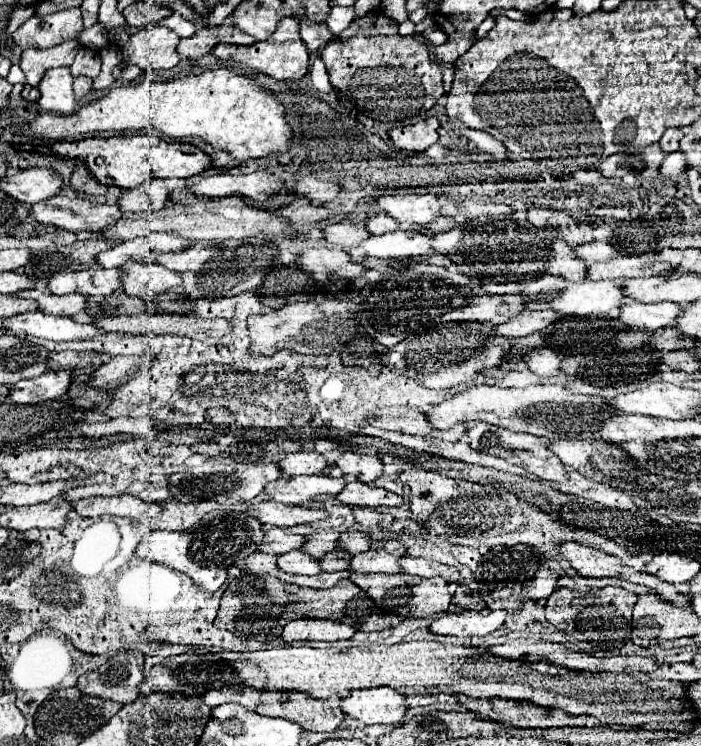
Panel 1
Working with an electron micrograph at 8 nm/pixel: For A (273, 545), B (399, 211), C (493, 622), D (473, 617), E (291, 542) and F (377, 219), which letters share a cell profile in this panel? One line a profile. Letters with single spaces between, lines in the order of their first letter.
A E
B
C D
F

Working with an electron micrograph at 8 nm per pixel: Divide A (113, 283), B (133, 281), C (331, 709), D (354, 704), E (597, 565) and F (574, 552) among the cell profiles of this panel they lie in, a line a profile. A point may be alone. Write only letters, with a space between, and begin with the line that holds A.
A
B
C
D
E F

